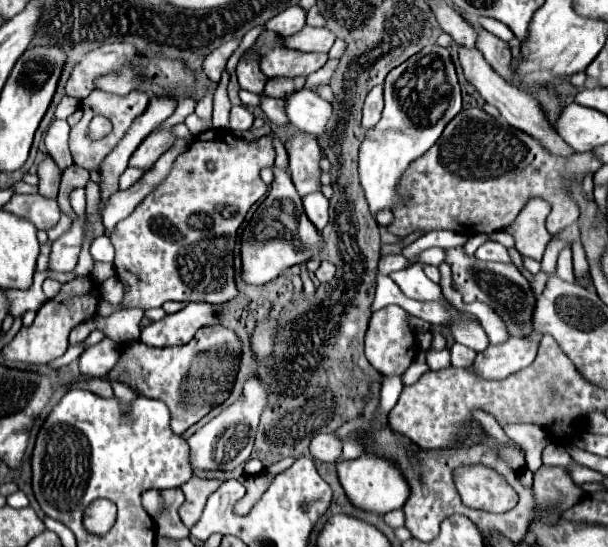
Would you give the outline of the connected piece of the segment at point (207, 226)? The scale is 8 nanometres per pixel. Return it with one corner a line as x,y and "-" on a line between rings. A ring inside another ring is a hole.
209,129
209,131
205,131
205,133
201,133
201,135
195,137
191,142
189,151
175,161
175,167
173,167
171,175
151,195
147,195
147,199
143,199
143,203
139,203
135,207
135,211
127,219
119,221
117,227
115,227
115,231
113,231
113,235
111,235
111,243
115,247
115,269
117,269
119,279
127,287
125,299
121,301
123,307
125,309
131,309
131,307
151,309
151,307
161,307
165,301
225,303
225,301
233,299
237,295
237,289
235,289
235,273
233,273
233,245
235,245
235,235
237,235
237,229
241,227
241,223
243,223
249,207
267,193
267,185
261,181
259,171
263,167
271,167
273,161
275,161
275,147
273,147
273,137
271,135
265,135
265,137
257,139
255,143
249,143
249,141
245,141
241,137
235,137
227,129
-
207,163
213,163
213,169
207,169

